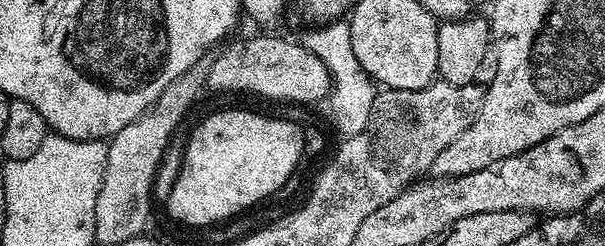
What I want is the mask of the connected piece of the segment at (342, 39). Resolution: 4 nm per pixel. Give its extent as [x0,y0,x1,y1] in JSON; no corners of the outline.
[302,20,378,136]

